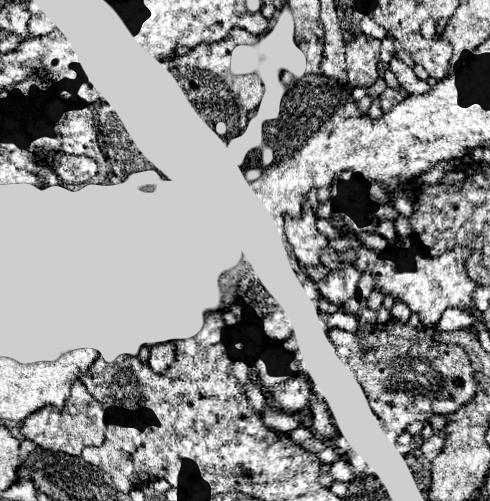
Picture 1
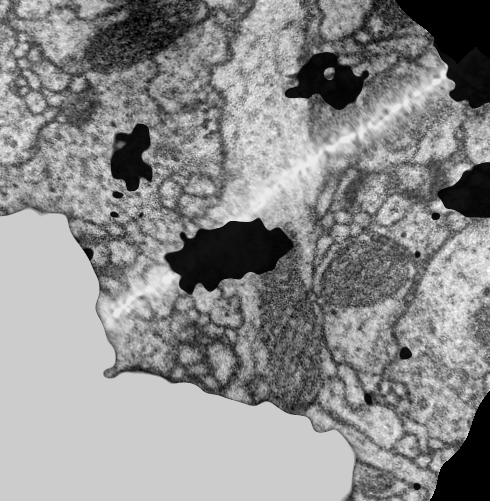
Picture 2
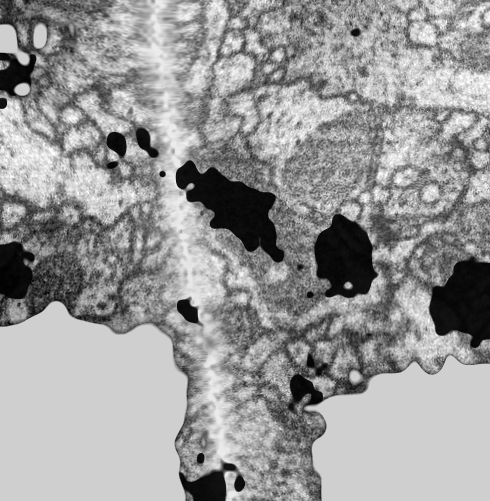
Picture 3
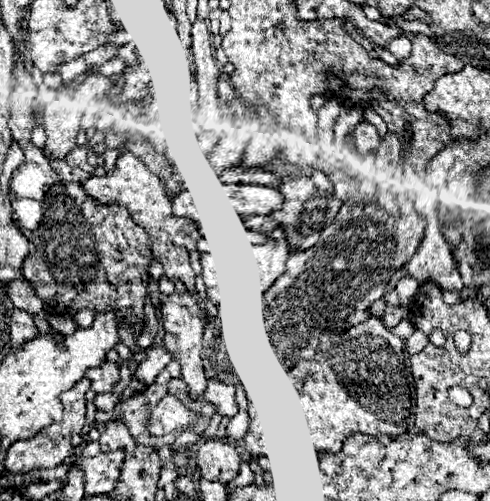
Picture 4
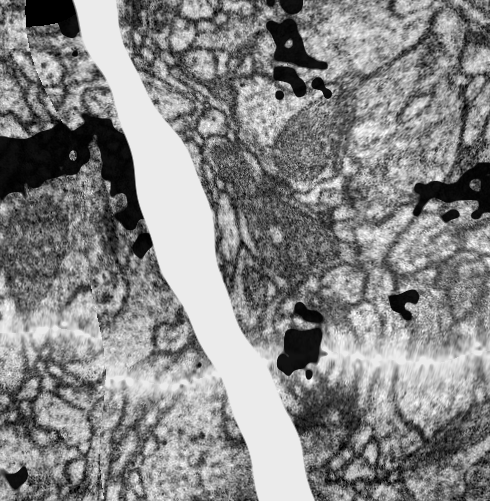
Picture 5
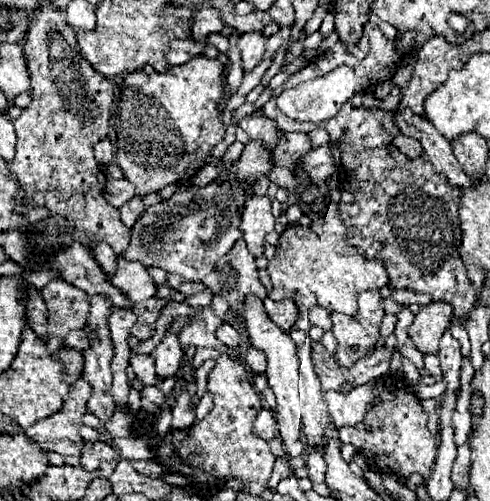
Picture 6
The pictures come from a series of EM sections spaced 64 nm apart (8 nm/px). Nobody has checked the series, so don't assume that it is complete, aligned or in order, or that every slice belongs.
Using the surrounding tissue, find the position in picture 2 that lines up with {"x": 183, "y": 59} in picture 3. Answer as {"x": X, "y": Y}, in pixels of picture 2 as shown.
{"x": 376, "y": 474}

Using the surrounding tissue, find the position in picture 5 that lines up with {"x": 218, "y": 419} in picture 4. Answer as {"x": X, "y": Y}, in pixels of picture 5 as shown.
{"x": 201, "y": 99}

